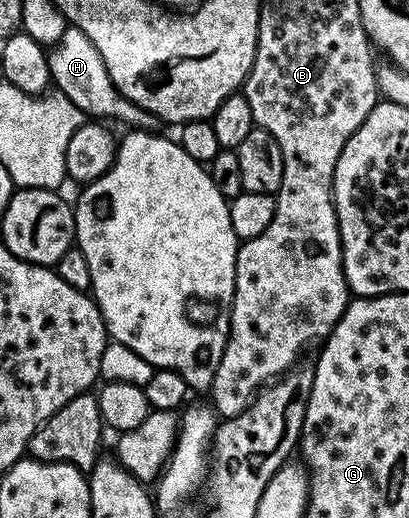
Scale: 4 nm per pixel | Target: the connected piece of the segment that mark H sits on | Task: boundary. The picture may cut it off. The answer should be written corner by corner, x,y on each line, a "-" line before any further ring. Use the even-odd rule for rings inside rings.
68,25
61,40
47,52
52,85
58,93
69,97
86,117
93,120
117,120
127,124
129,128
154,131
159,124
157,118
145,112
139,105
133,104
113,84
112,78
105,68
101,54
97,52
93,42
73,25

